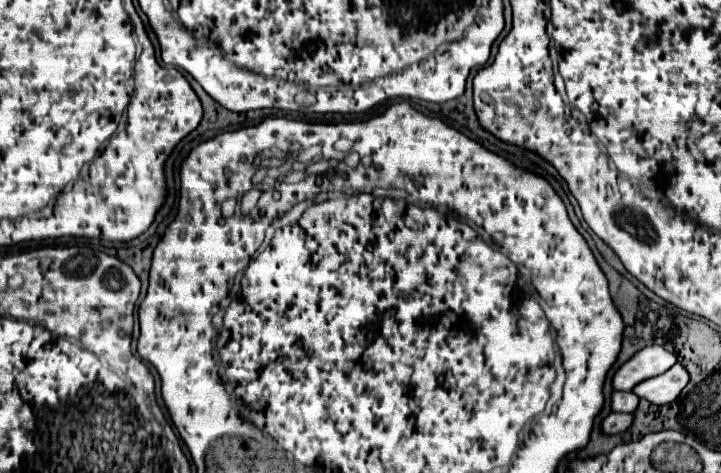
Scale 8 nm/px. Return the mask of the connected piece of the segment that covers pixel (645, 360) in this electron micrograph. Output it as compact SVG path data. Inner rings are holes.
M648 346L618 368L612 386L614 390L632 390L636 384L654 378L658 374L664 374L676 362L678 362L676 356L664 350L662 346Z

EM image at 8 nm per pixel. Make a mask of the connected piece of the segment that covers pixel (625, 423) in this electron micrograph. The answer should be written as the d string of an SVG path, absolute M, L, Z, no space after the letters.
M612 412L608 418L602 420L602 430L604 430L606 434L620 434L620 432L628 430L630 424L632 424L632 414Z

